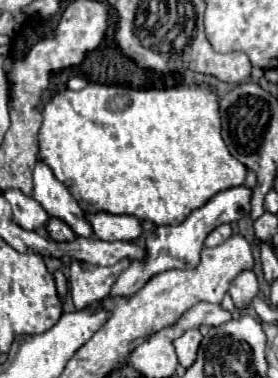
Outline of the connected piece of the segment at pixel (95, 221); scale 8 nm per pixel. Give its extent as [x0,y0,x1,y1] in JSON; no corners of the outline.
[87,214,143,242]

